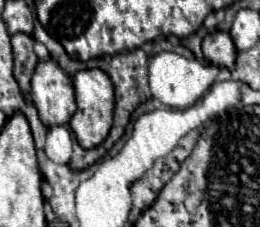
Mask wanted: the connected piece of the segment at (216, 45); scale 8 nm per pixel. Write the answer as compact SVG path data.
M211 31L203 39L203 55L207 61L211 61L217 67L231 67L235 65L237 49L231 41L231 35L227 31Z

